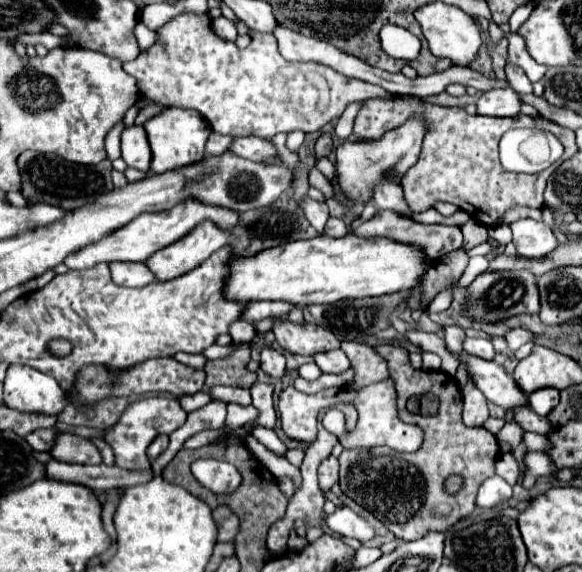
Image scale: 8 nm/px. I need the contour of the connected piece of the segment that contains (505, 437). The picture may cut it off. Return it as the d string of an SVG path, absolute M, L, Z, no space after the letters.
M507 421L505 423L505 427L499 431L499 441L505 441L505 443L509 443L511 445L511 449L515 449L519 443L521 443L521 437L523 437L523 429L517 425L517 423L513 423L513 421Z

